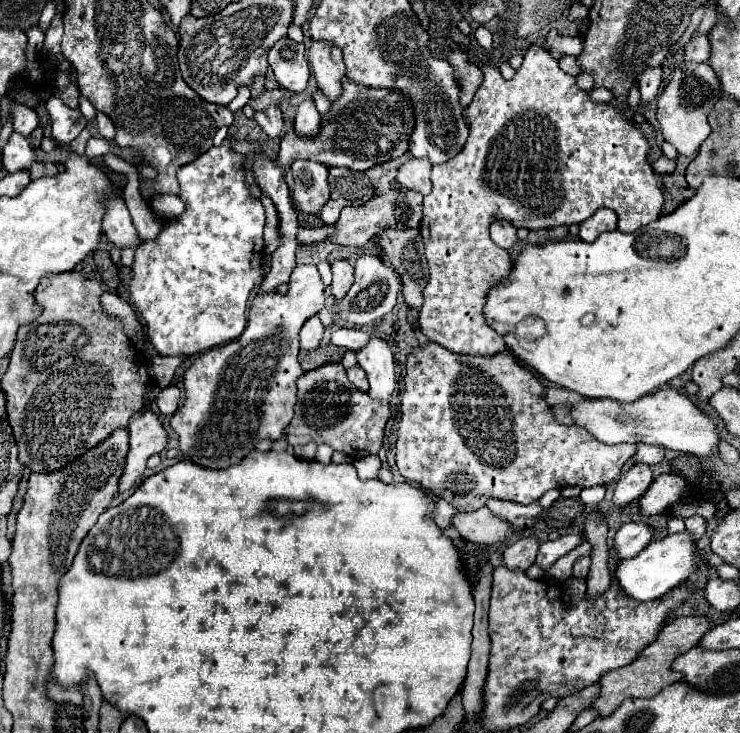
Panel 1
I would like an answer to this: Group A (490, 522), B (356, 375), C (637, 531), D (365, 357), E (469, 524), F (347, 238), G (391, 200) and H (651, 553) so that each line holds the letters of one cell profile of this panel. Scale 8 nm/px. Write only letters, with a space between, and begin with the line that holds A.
A E
B
C
D
F G
H

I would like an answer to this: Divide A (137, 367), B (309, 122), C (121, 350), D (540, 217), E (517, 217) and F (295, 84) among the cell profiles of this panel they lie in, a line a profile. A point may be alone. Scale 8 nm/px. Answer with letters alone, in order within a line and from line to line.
A C
B
D E
F

